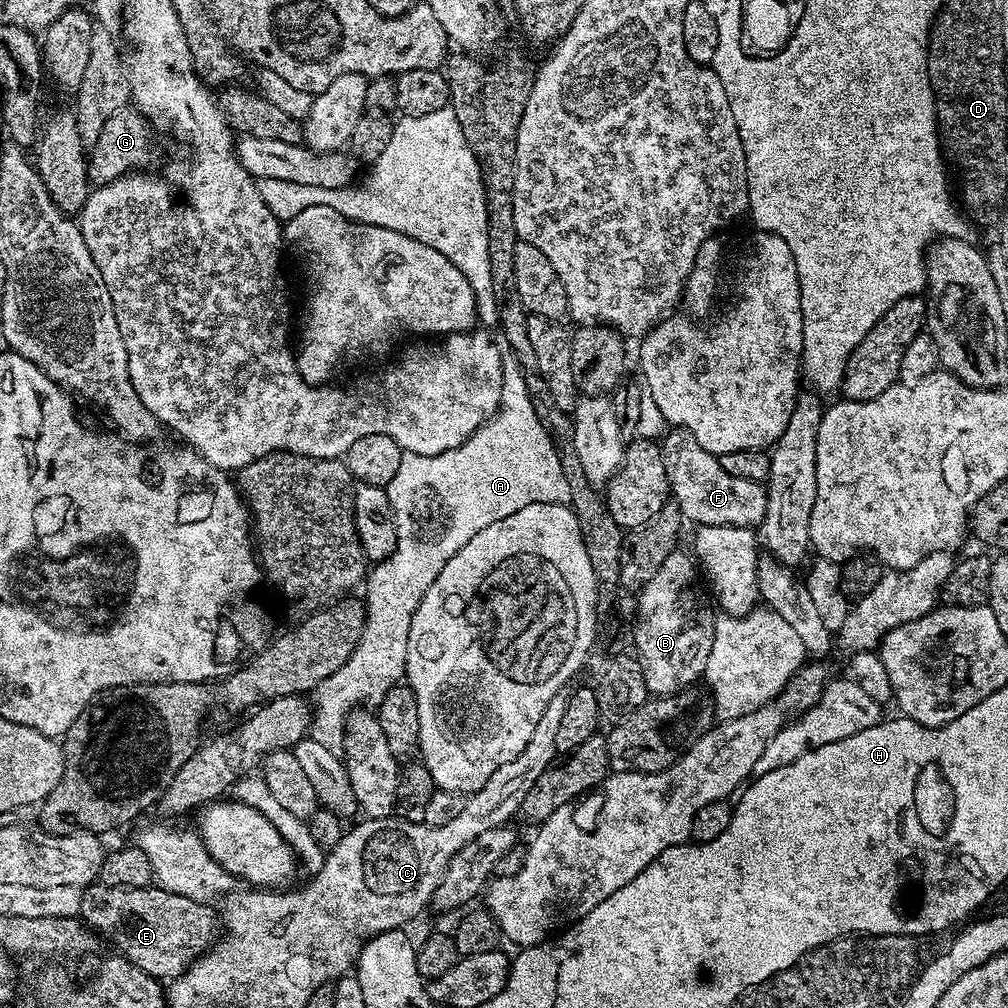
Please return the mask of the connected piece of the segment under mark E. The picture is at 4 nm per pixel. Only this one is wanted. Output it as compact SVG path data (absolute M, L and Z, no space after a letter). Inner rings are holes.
M93 882L83 889L84 897L79 919L97 937L109 936L116 943L115 951L138 966L146 974L164 982L183 974L194 961L200 959L218 940L218 916L207 903L191 900L159 886L146 888L111 888L109 884Z

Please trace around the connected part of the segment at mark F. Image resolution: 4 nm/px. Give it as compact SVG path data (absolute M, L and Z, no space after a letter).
M673 427L662 439L664 449L664 461L666 462L666 474L671 499L676 500L681 508L681 514L685 521L693 520L693 525L703 526L734 526L735 528L755 529L764 523L766 506L768 502L768 489L764 484L750 482L746 478L734 478L734 474L726 474L720 465L720 457L712 452L707 452L700 443L685 428Z

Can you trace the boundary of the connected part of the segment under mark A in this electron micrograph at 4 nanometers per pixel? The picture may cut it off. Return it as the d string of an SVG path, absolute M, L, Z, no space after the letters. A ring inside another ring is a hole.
M511 354L505 355L501 364L502 374L504 375L504 385L501 390L499 411L487 424L477 429L471 439L465 441L464 444L458 446L456 449L452 449L446 453L440 453L437 456L423 456L422 454L410 452L404 452L403 455L401 455L400 461L398 462L398 474L394 474L390 485L392 516L396 519L396 549L394 550L394 554L390 554L390 558L386 558L381 564L375 565L375 567L367 573L366 583L363 585L363 588L365 587L364 593L362 593L364 611L366 613L364 629L362 630L362 638L358 642L354 654L348 659L346 666L342 666L342 670L334 670L334 674L330 674L330 678L326 678L326 682L318 682L316 691L311 693L310 696L311 703L314 705L314 715L310 720L310 736L311 739L317 740L322 746L326 746L327 750L337 754L343 753L344 725L347 724L349 715L353 709L357 706L367 705L364 704L367 700L372 703L372 706L379 705L380 699L385 696L392 687L405 679L404 667L406 666L406 646L410 642L410 622L414 622L414 614L418 610L422 598L426 598L426 590L430 590L430 586L434 586L434 578L438 578L438 574L442 574L442 566L446 566L446 562L450 562L450 558L454 558L454 554L458 554L458 550L462 550L462 546L466 546L466 542L470 542L470 538L474 538L474 534L478 534L478 530L486 530L486 526L494 526L494 522L498 522L502 518L510 518L510 514L522 510L522 506L530 506L538 502L546 502L547 504L568 504L570 486L566 486L566 474L562 474L562 466L558 462L558 454L554 450L554 446L550 442L546 430L542 430L542 422L538 422L538 414L534 414L534 402L530 402L530 394L526 390L526 382L524 381L524 372L521 370L520 364L516 361L515 356Z

